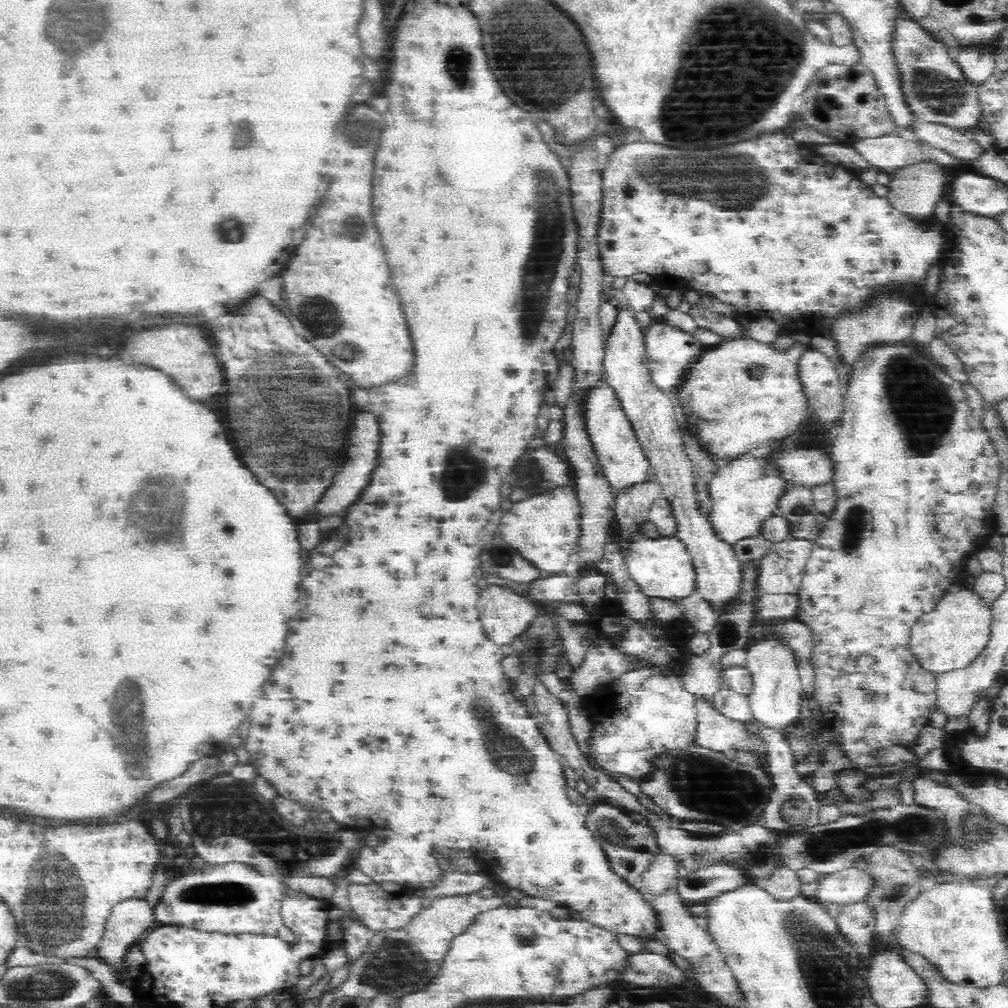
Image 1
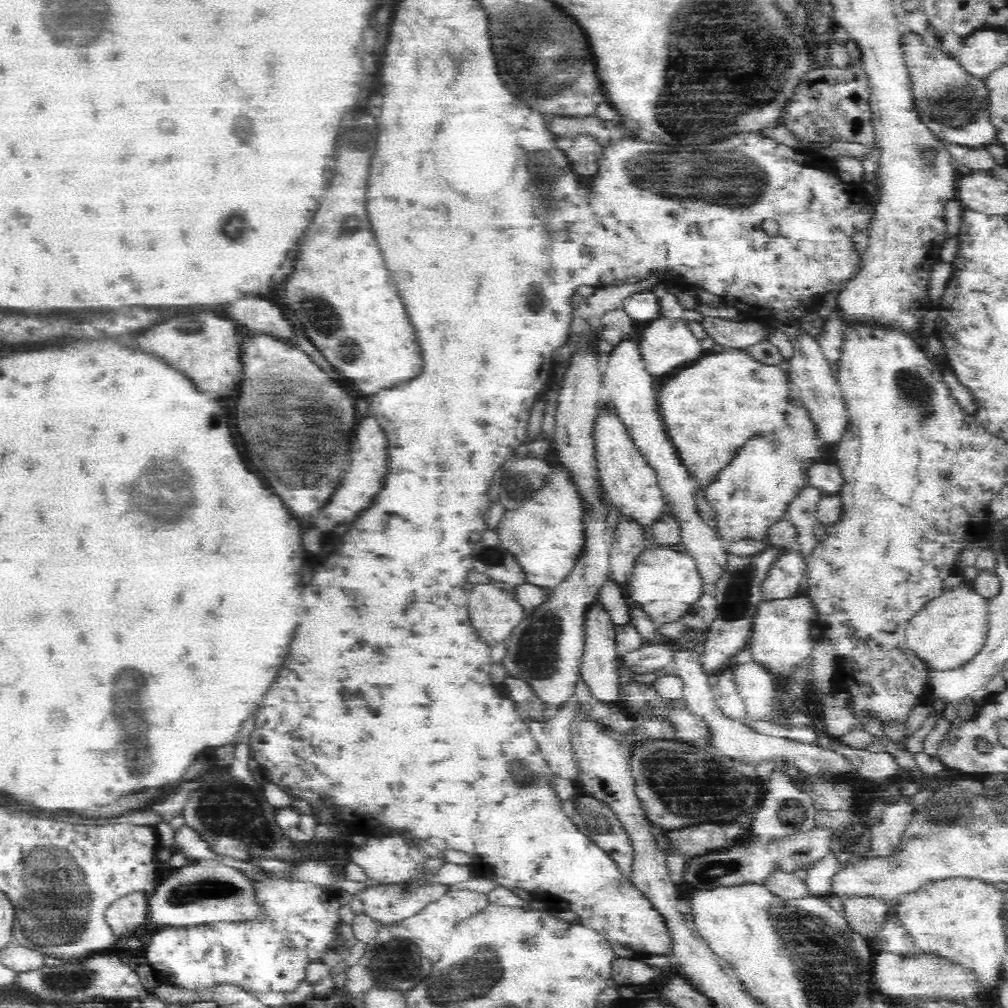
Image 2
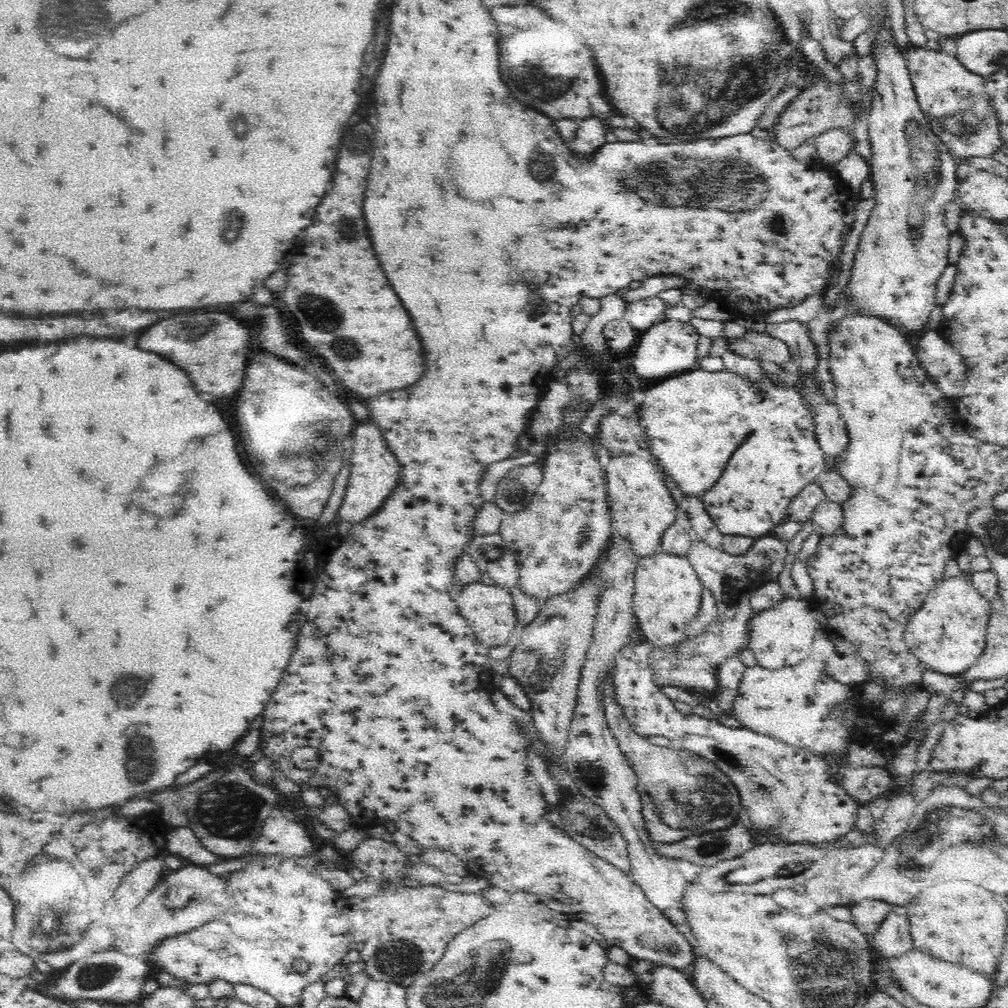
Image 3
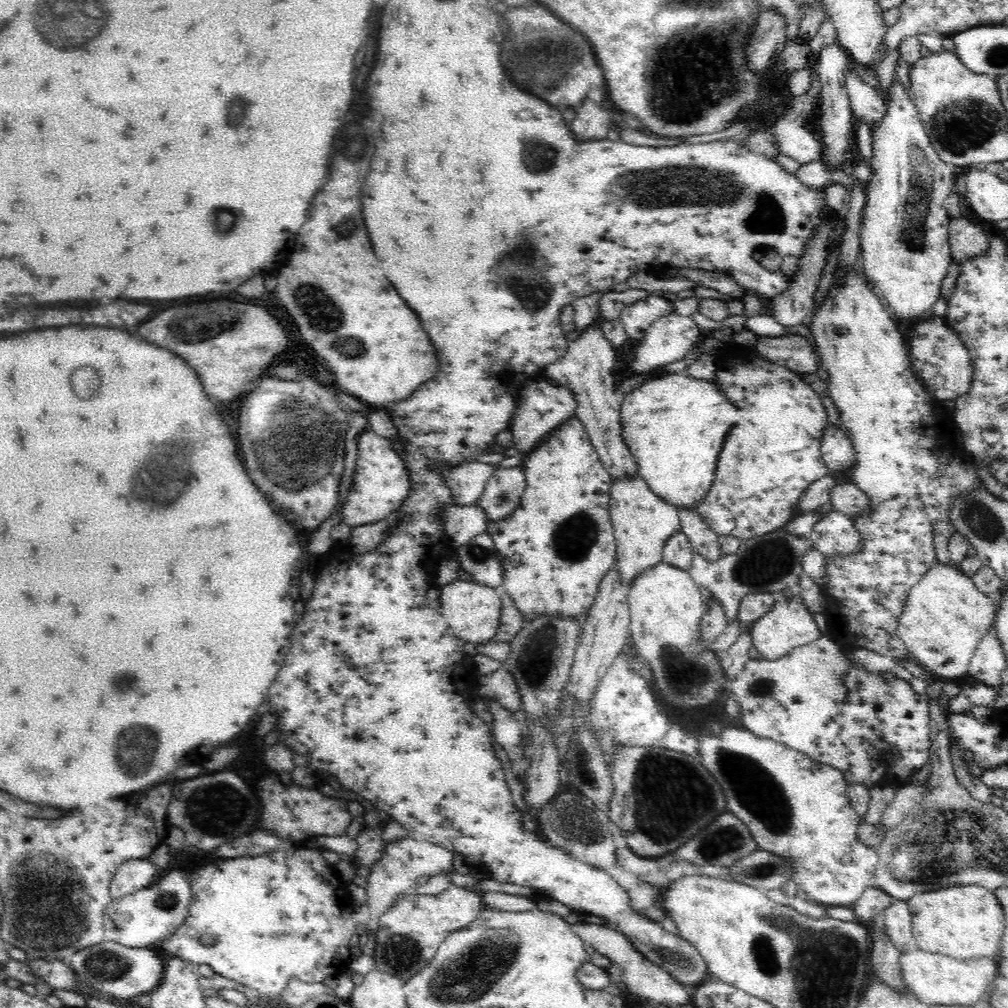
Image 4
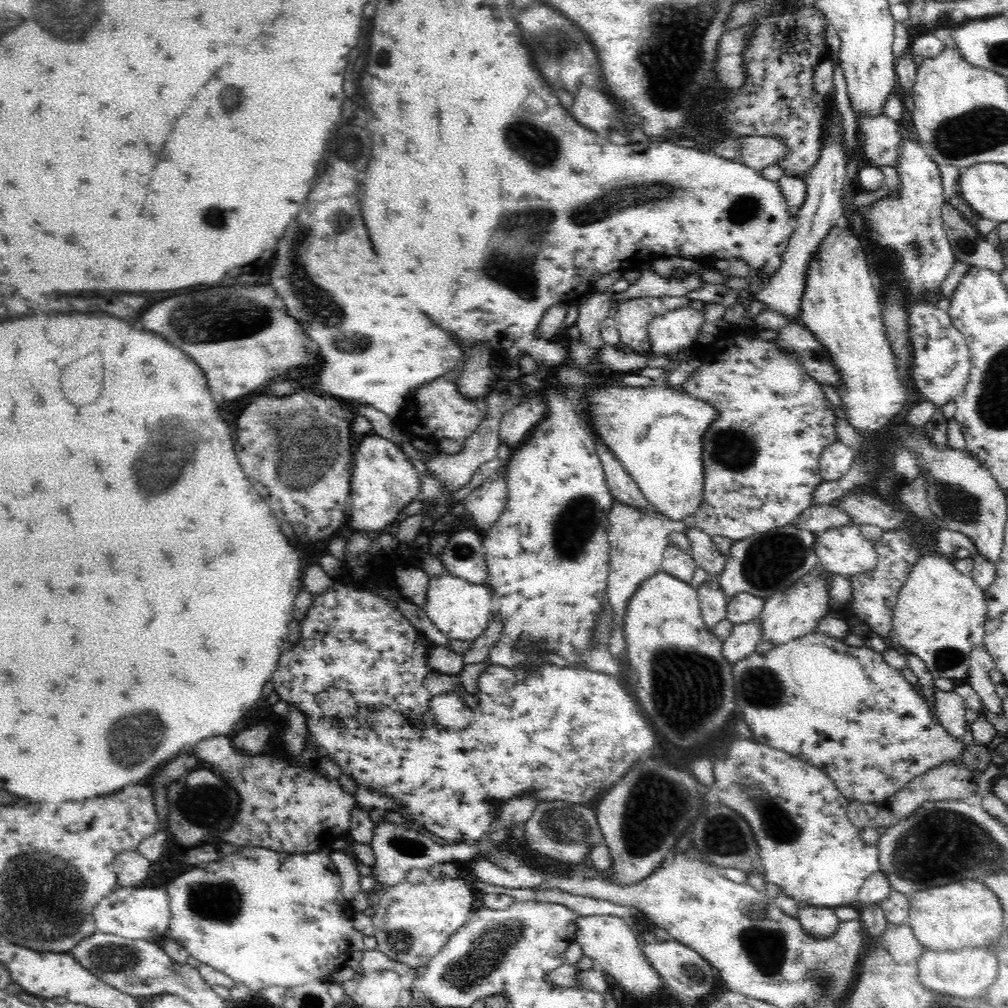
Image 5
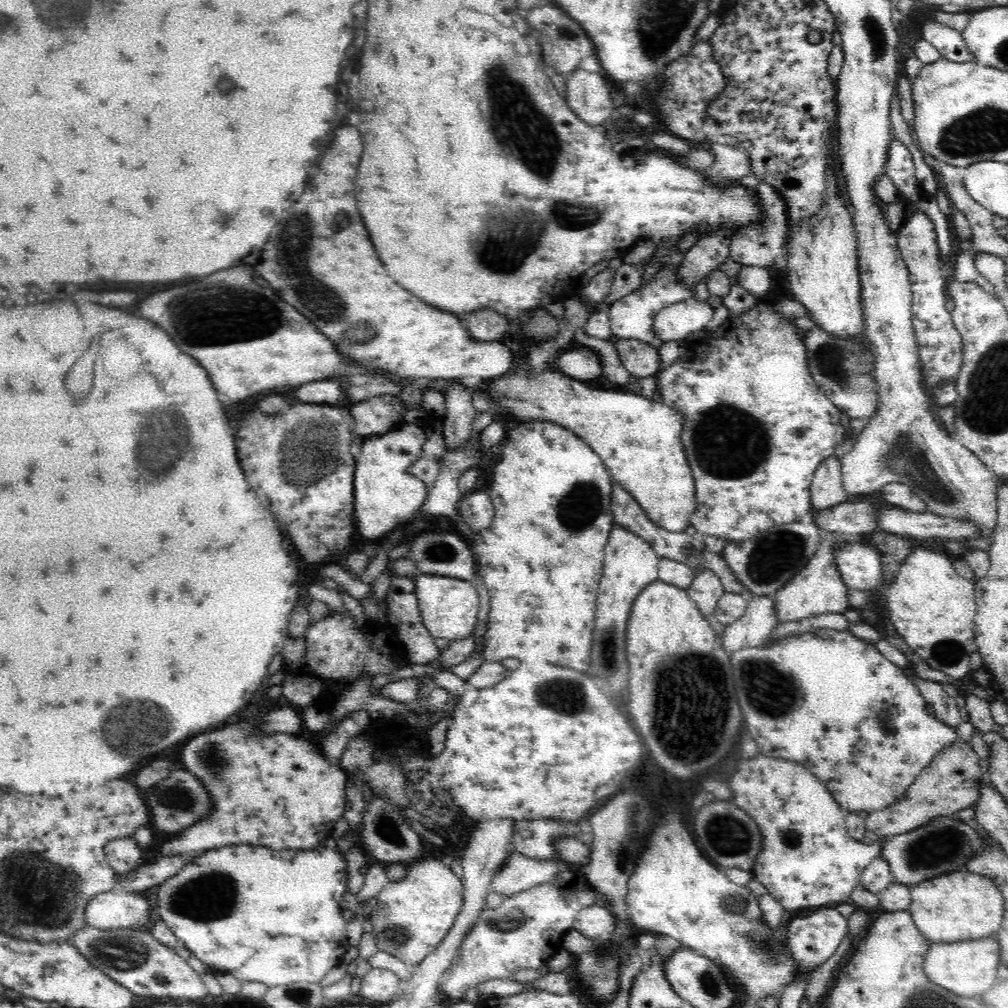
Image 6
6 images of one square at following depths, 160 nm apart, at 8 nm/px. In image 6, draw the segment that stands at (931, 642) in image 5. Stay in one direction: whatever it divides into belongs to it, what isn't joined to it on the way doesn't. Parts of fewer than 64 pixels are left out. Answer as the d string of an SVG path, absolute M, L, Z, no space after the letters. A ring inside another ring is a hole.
M918 547L902 563L895 580L887 588L880 590L886 599L889 619L910 646L919 660L926 662L934 670L940 670L953 680L964 678L970 672L969 656L977 652L974 642L974 616L976 616L975 582L962 578L953 565L953 556L947 552L931 552Z

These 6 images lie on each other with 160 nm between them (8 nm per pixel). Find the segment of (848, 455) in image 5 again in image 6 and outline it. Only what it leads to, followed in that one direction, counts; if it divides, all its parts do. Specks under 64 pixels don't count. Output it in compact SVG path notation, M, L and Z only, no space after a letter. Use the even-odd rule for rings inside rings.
M836 455L829 456L821 462L821 466L816 470L812 485L810 486L810 503L812 503L812 506L810 506L808 520L811 520L810 516L813 516L814 511L834 507L848 498L849 495L843 489L843 465L840 460L841 458L836 457Z

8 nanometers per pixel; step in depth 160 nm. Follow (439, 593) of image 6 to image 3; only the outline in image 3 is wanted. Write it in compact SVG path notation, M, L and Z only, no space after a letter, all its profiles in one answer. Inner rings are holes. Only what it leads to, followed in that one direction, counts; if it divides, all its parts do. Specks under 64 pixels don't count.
M489 582L468 584L457 591L455 596L458 612L466 619L474 636L486 646L506 645L513 642L516 634L518 617L514 611L513 596L505 587L496 586Z

